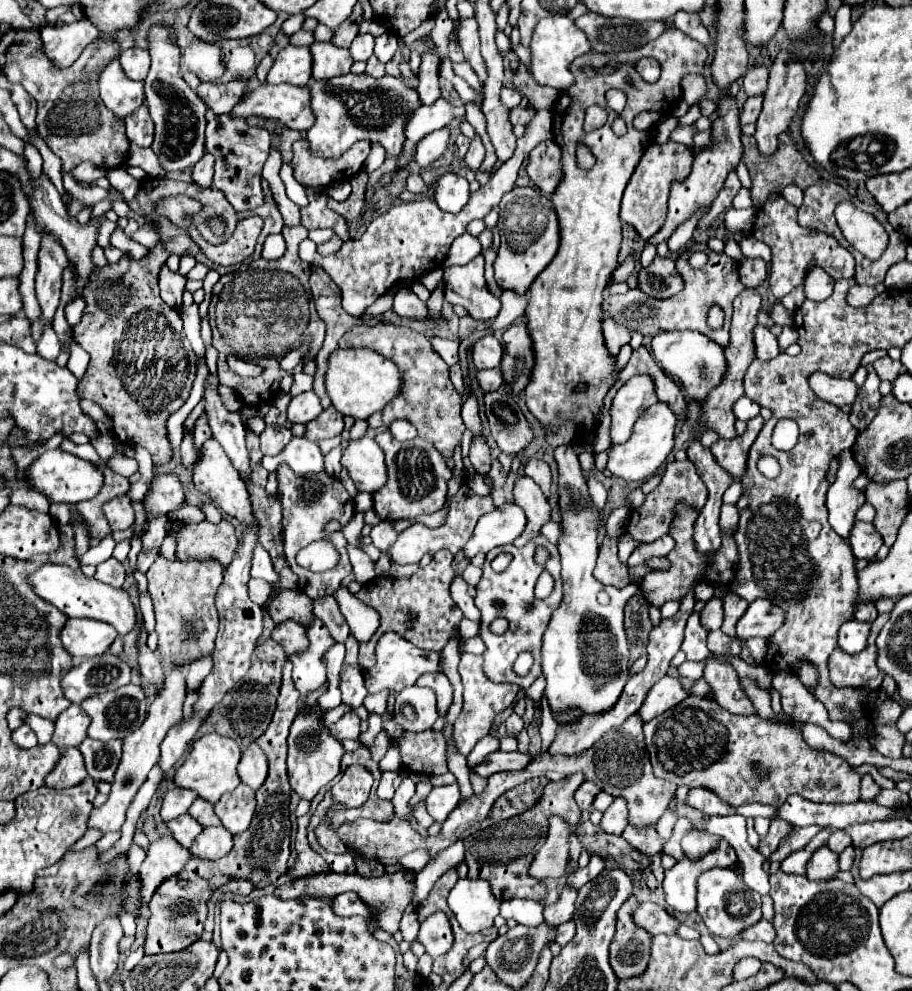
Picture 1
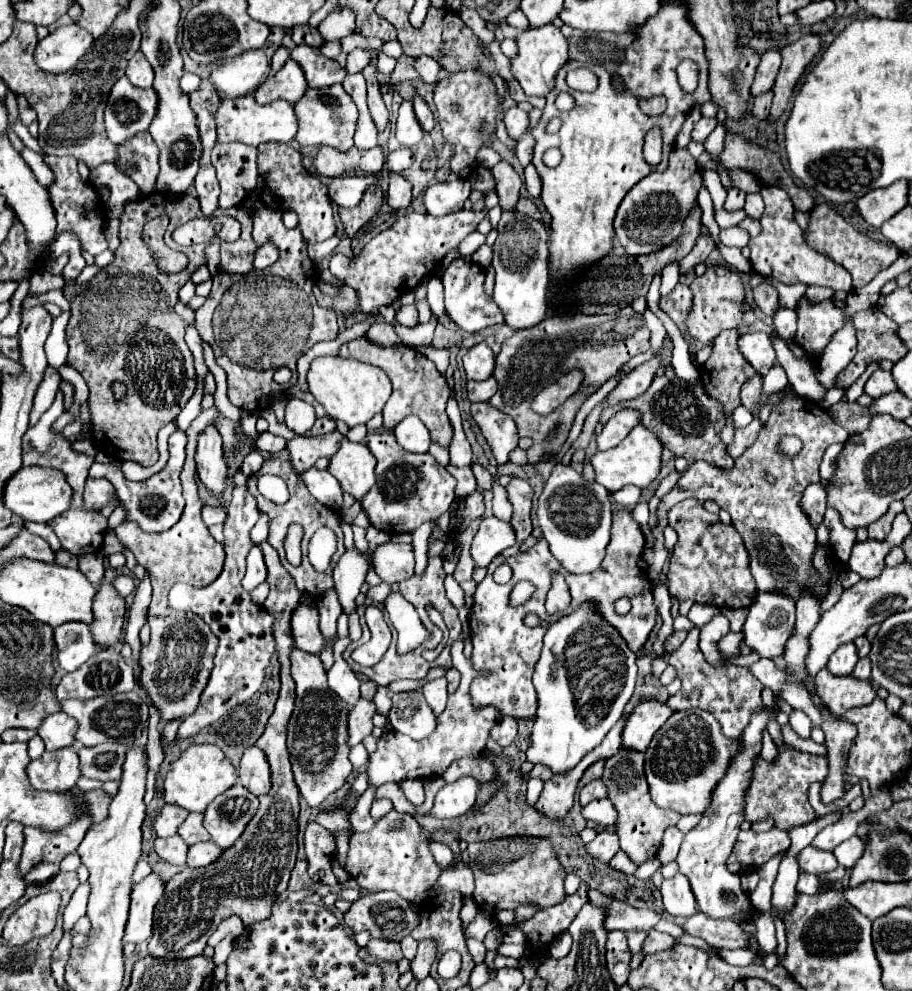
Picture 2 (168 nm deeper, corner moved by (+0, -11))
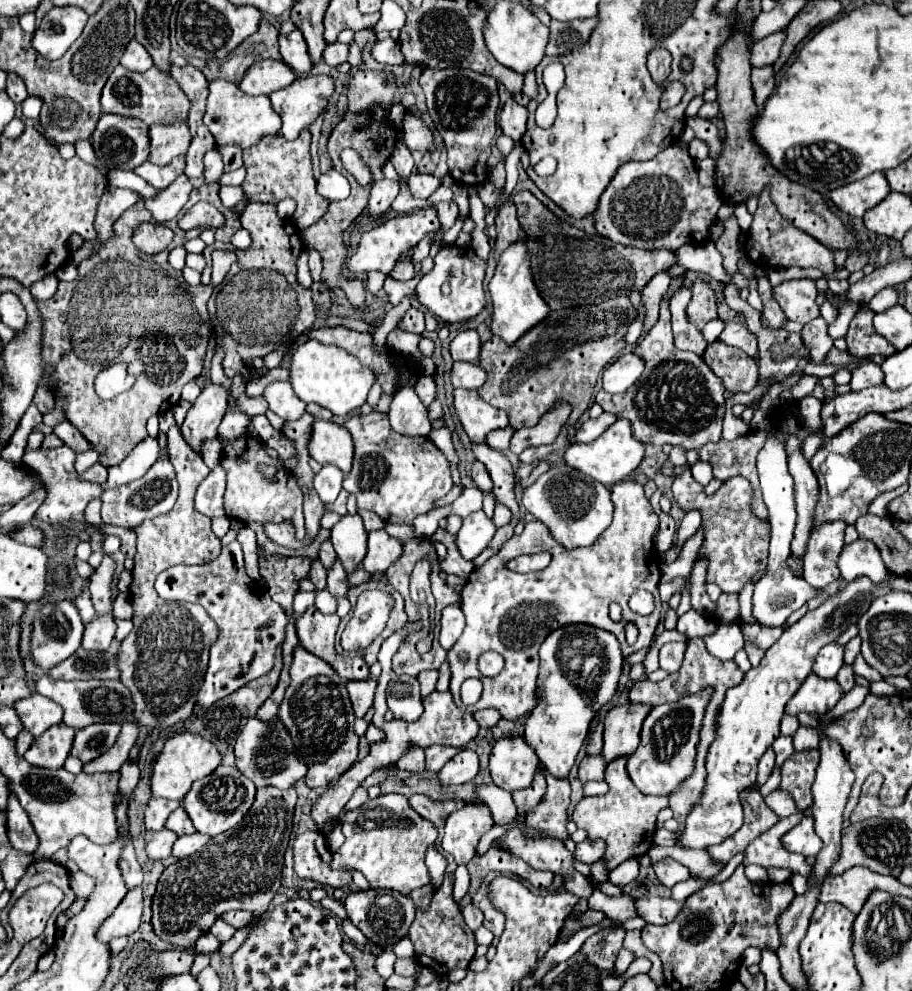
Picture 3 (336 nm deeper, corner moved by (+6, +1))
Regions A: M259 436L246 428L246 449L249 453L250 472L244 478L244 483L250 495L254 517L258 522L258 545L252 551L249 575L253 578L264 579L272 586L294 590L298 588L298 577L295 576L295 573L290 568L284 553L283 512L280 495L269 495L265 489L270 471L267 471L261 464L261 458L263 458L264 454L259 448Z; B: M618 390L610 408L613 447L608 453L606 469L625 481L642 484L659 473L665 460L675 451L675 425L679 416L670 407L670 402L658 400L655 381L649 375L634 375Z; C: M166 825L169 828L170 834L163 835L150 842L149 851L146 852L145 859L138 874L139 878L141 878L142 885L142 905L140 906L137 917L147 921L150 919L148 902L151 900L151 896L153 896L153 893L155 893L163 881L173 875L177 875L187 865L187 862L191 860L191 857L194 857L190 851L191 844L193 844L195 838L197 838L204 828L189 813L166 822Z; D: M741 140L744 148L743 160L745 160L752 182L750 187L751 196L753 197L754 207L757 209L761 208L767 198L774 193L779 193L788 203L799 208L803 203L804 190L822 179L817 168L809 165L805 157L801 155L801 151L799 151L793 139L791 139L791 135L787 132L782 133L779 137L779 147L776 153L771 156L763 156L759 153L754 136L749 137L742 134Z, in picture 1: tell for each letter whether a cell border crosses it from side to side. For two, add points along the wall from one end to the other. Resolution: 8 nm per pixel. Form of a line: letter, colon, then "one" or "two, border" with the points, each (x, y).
A: two, border (258, 545), (260, 544), (268, 554), (274, 570), (279, 575), (277, 585)
B: two, border (657, 399), (634, 423), (630, 436), (623, 442), (612, 444)
C: two, border (170, 833), (177, 841), (189, 849)
D: two, border (803, 190), (790, 183), (779, 193)

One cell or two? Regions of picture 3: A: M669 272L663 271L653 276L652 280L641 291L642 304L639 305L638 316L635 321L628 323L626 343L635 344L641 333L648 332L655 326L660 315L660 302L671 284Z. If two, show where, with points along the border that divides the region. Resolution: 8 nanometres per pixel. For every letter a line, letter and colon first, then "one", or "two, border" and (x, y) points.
A: two, border (642, 303), (645, 309), (643, 322), (643, 329), (645, 331)

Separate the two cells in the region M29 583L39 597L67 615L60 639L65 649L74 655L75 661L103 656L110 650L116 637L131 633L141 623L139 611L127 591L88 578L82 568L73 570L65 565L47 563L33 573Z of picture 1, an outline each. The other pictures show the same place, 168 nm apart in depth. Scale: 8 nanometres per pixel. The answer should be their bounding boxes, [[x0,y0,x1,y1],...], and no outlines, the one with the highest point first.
[[29,563,141,636],[60,618,118,661]]

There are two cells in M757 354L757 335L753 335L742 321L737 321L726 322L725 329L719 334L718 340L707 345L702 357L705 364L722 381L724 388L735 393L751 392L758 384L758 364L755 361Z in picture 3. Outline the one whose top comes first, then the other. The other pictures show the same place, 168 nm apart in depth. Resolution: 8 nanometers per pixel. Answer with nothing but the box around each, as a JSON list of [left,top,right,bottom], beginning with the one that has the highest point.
[[718,321,758,358],[702,340,758,393]]

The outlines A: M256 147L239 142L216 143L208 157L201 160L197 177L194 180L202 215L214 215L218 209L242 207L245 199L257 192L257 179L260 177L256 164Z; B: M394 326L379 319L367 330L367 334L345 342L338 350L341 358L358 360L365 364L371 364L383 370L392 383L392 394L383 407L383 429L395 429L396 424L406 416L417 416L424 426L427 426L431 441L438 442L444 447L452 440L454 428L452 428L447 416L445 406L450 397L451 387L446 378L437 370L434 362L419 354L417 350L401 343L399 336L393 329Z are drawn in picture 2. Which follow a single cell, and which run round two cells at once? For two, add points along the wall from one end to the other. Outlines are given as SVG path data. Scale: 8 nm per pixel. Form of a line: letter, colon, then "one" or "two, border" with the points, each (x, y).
A: two, border (208, 157), (215, 170), (219, 184), (219, 195), (217, 198), (219, 206)
B: two, border (364, 337), (380, 346), (393, 346), (396, 343), (400, 343)

